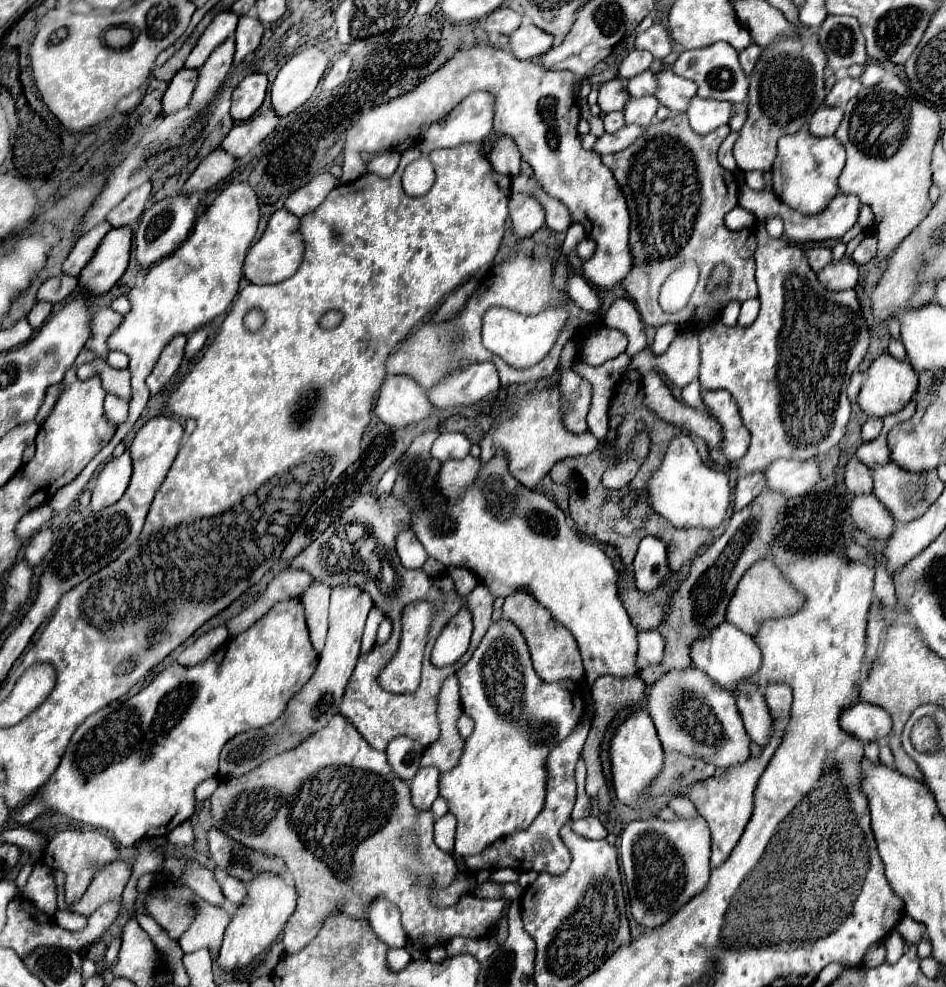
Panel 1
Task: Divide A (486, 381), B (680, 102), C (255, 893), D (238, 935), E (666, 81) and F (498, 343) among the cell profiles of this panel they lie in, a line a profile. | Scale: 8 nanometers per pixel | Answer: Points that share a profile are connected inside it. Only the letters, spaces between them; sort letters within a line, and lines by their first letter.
A
B E
C D
F

